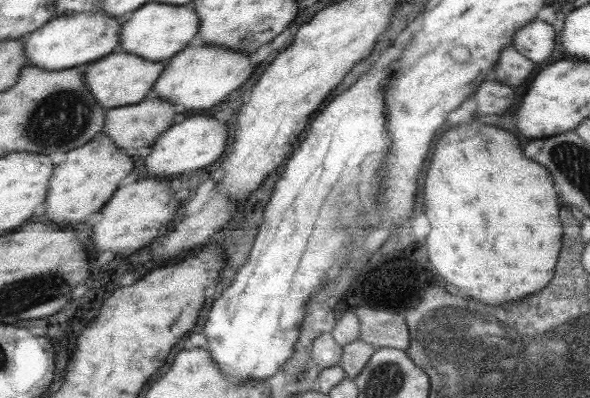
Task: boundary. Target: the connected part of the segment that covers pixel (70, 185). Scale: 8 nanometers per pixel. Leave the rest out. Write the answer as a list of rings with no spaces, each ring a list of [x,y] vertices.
[[[106,132],[98,133],[86,146],[72,149],[66,156],[64,166],[58,164],[54,168],[46,200],[46,216],[56,224],[76,224],[86,220],[90,214],[100,212],[118,190],[120,180],[134,170],[132,156],[118,150]]]

